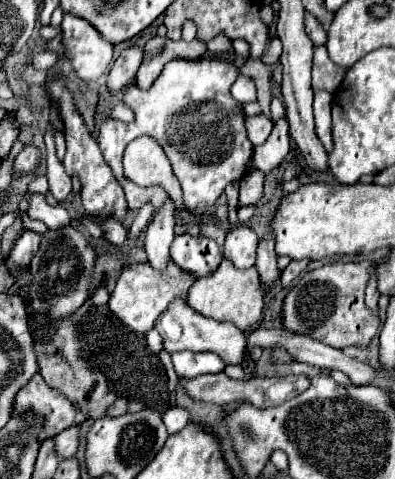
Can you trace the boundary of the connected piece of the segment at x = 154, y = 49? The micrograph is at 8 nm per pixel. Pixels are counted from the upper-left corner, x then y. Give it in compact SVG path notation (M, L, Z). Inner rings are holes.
M154 36L144 46L144 60L142 60L140 70L136 74L136 86L140 90L148 90L170 60L176 60L176 58L196 60L204 52L206 52L206 44L200 40L174 42L170 38Z

